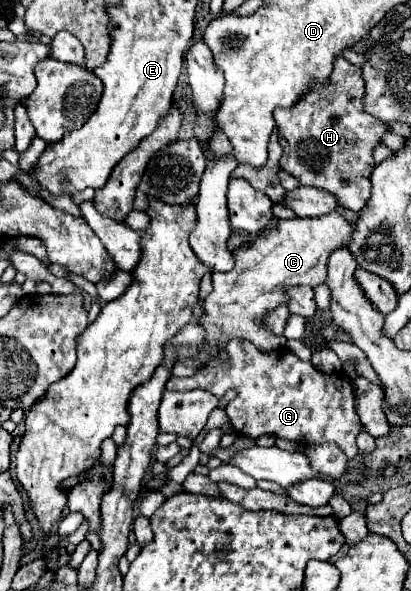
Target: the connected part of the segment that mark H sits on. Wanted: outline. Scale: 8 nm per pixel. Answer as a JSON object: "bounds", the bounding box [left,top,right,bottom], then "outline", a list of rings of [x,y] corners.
{"bounds":[274,57,388,211],"outline":[[[338,57],[328,83],[320,91],[304,95],[290,109],[274,111],[280,145],[284,149],[280,167],[304,187],[320,187],[334,193],[339,205],[352,211],[360,211],[370,198],[372,153],[388,133],[388,125],[364,111],[364,91],[362,69]]]}

